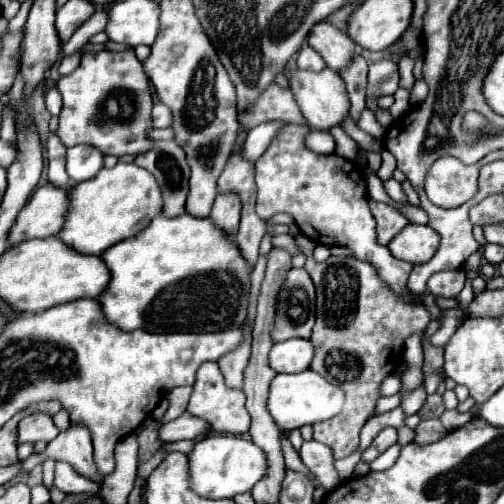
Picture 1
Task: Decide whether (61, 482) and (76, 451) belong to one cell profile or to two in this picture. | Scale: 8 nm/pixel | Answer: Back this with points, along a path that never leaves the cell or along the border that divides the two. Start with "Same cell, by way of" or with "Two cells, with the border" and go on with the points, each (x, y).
Two cells, with the border (55, 463), (64, 462), (71, 465), (74, 471), (77, 471), (82, 477), (101, 484)

